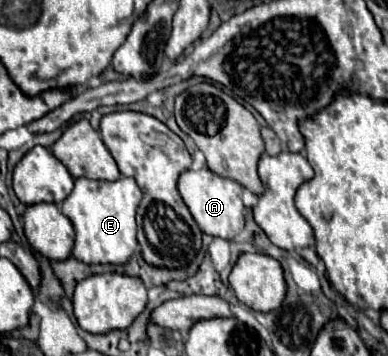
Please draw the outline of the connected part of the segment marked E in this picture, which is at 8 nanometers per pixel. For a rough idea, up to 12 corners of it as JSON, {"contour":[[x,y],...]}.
{"contour":[[76,179],[60,211],[72,255],[126,263],[138,249],[140,187]]}

